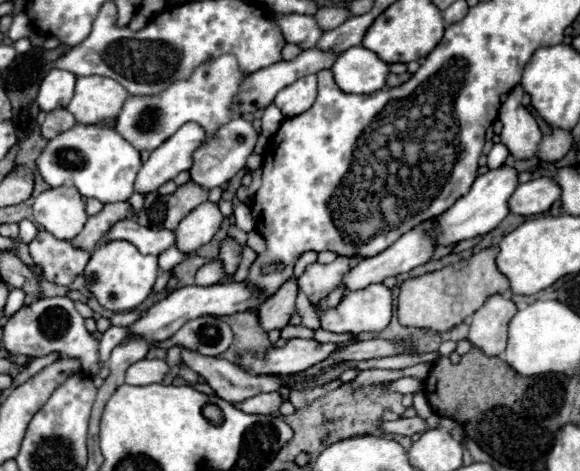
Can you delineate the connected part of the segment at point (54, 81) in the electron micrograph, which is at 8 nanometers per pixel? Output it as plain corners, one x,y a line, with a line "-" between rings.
52,68
44,76
40,90
38,90
36,102
38,102
40,110
50,112
50,110
56,110
56,108
64,108
72,100
74,82
76,82
76,76
72,76
70,72

